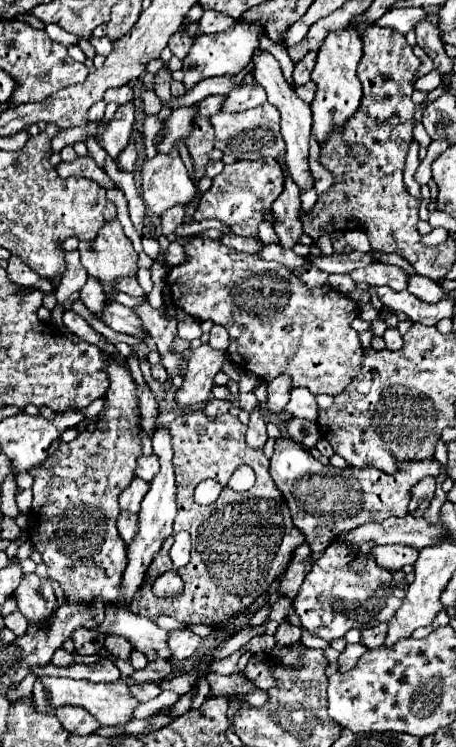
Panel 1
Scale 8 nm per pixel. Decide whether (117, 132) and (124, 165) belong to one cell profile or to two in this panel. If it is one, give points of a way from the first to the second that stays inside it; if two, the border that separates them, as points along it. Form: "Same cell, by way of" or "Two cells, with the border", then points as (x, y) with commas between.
Two cells, with the border (117, 161), (119, 153), (121, 153), (121, 151), (126, 147), (126, 144), (129, 142), (130, 136), (132, 136)

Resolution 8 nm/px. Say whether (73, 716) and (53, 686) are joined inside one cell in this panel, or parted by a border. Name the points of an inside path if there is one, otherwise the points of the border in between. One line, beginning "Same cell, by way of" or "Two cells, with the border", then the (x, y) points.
Two cells, with the border (56, 710), (59, 707), (63, 708), (66, 706), (82, 707), (89, 711), (93, 717), (96, 717), (102, 726)

